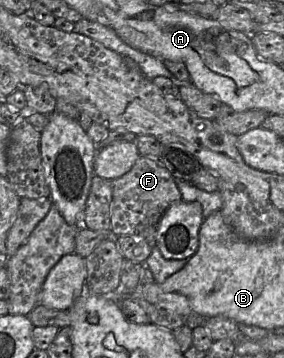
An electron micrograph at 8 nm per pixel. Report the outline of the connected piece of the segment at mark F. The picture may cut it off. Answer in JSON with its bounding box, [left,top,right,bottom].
[111,156,182,245]

